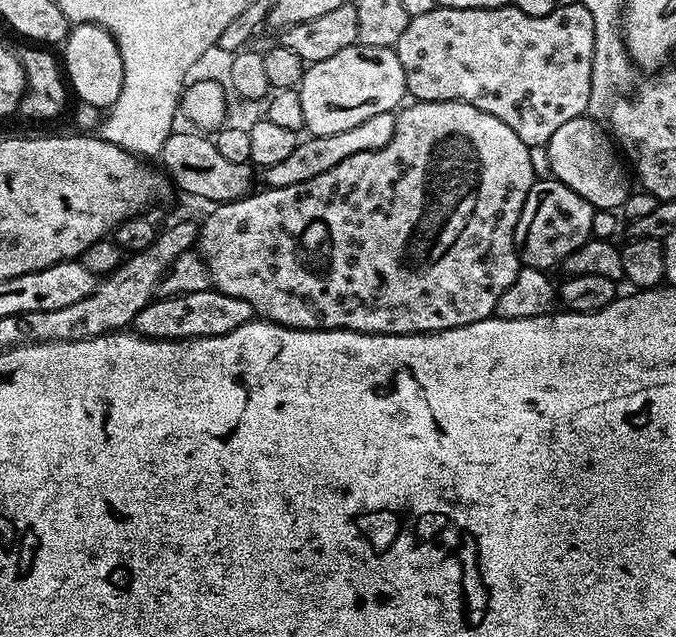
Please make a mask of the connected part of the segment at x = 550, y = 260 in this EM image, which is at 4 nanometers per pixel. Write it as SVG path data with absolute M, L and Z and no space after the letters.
M555 178L537 179L530 186L530 194L526 194L526 202L522 206L520 221L516 227L518 251L521 265L530 268L552 270L552 267L563 265L564 260L578 246L593 239L592 214L593 207L562 181Z

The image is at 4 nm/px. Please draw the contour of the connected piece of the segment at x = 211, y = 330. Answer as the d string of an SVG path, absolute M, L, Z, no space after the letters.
M213 290L185 296L154 298L145 308L138 310L131 327L151 340L197 340L207 336L230 334L230 330L246 326L253 318L250 302Z

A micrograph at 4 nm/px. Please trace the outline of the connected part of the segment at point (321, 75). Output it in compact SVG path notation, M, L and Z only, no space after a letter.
M357 42L331 58L307 65L298 91L306 114L304 128L311 135L342 134L342 130L359 126L374 114L396 112L406 100L406 78L393 49Z

